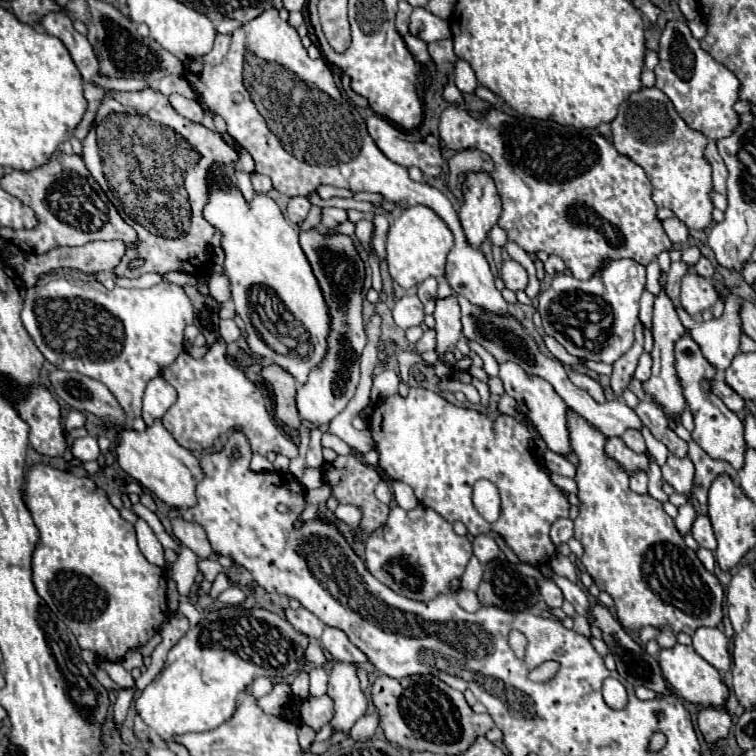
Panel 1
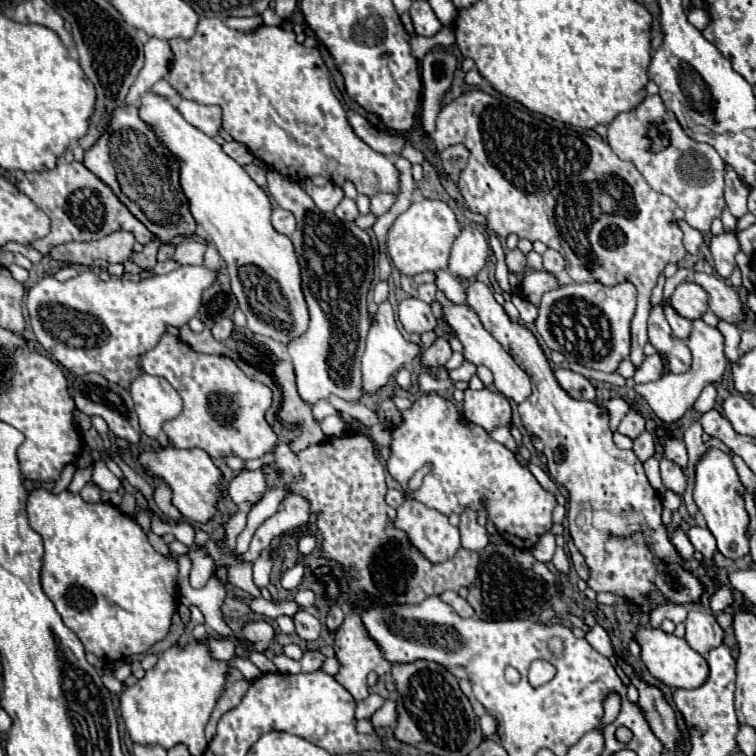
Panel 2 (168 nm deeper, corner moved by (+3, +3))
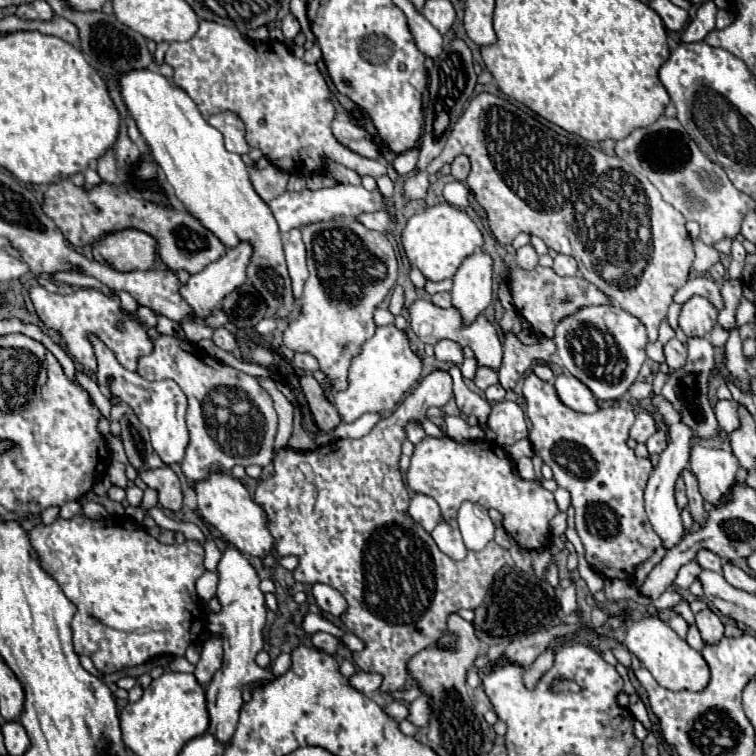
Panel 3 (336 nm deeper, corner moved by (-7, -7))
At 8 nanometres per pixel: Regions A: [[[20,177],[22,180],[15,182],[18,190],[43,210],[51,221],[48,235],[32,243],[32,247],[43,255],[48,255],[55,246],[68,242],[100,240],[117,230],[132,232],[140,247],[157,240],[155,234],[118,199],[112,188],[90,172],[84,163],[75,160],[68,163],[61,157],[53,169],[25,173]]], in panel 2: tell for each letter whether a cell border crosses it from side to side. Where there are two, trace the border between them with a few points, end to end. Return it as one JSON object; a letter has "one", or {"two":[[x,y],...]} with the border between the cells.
{"A":"one"}

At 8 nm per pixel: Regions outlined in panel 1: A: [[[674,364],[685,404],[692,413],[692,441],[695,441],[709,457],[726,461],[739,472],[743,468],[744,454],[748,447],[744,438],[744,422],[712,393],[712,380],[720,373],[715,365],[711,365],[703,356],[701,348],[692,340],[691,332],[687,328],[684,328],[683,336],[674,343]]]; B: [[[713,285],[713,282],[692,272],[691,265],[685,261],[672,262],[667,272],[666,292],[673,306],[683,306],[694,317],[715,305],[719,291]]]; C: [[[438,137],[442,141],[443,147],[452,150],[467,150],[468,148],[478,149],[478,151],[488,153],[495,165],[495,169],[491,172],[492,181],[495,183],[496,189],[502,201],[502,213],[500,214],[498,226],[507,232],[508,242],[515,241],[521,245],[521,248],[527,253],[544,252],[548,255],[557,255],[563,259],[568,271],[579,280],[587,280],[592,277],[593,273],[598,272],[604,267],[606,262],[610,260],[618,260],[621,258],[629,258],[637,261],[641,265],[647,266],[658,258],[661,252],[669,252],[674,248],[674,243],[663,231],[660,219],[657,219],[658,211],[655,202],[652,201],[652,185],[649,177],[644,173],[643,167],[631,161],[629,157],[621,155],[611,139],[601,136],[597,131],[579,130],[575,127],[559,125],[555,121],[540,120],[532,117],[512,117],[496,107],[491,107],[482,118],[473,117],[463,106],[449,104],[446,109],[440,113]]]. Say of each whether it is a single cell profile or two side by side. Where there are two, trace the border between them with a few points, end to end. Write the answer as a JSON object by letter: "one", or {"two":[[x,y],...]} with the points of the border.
{"A":"one","B":{"two":[[691,272],[689,271],[680,280],[678,295],[680,305]]},"C":"one"}

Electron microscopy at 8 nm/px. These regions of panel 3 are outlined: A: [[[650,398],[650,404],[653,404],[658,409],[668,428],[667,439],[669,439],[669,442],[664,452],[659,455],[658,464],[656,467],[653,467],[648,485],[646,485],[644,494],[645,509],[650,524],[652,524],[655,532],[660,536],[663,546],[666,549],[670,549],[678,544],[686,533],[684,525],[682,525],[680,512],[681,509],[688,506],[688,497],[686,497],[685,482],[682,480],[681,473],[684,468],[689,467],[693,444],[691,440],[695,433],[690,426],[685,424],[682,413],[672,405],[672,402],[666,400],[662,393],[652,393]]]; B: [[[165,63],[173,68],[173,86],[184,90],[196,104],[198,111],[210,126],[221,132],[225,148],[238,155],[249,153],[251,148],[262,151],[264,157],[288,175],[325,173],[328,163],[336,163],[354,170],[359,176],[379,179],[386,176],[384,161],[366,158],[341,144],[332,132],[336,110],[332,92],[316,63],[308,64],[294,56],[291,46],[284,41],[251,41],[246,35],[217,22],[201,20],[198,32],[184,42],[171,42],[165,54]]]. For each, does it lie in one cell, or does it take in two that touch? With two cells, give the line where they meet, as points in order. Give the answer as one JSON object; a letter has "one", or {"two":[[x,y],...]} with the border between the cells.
{"A":{"two":[[680,477],[674,483],[674,499],[680,509]]},"B":{"two":[[206,118],[220,111],[233,111],[243,124],[244,139],[251,147]]}}

